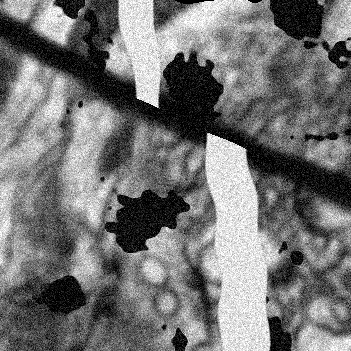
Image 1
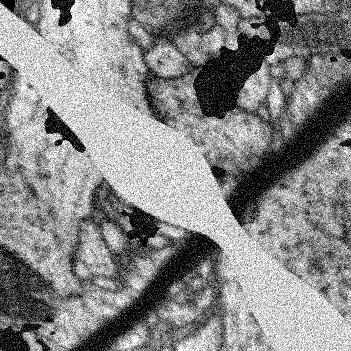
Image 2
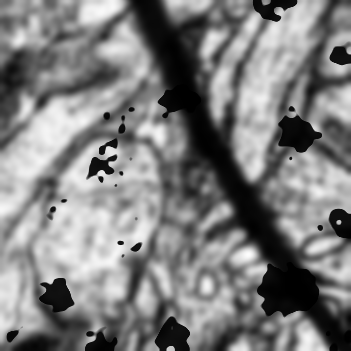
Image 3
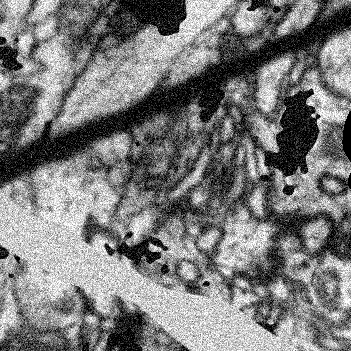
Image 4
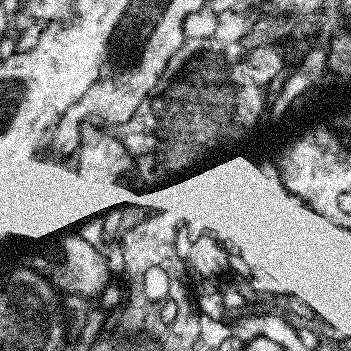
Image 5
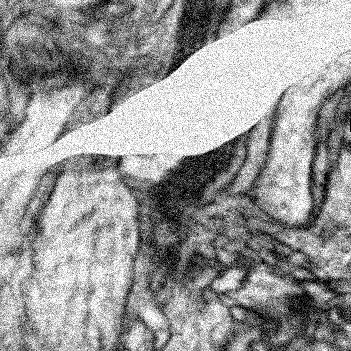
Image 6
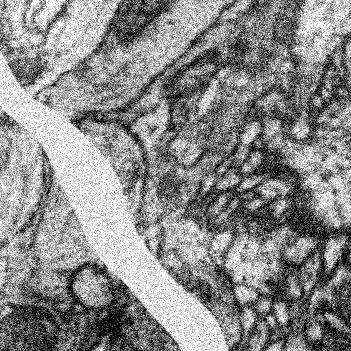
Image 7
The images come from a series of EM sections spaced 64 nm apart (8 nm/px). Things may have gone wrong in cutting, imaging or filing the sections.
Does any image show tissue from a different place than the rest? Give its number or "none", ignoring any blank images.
2

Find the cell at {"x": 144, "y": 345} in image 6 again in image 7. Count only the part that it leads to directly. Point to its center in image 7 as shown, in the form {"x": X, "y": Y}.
{"x": 91, "y": 287}

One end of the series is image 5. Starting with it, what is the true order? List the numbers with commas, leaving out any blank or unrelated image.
5, 1, 7, 4, 3, 6

